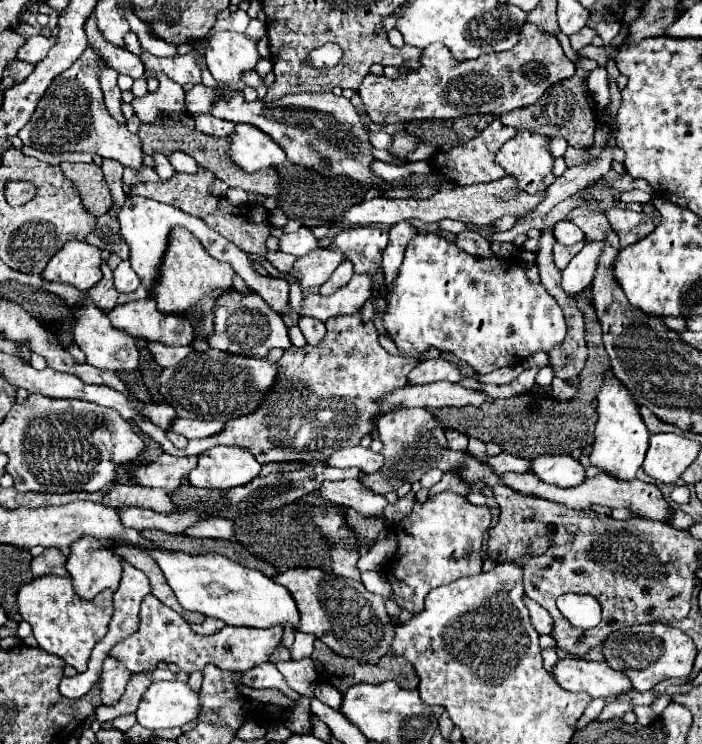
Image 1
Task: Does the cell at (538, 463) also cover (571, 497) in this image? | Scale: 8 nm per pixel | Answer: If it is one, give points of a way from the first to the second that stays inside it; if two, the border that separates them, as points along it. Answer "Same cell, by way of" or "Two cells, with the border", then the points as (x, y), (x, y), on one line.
Two cells, with the border (529, 470), (536, 474), (540, 481), (563, 488), (580, 486), (588, 478)

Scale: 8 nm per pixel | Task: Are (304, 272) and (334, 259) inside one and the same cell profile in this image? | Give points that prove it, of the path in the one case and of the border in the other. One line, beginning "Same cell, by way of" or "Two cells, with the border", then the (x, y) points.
Same cell, by way of (313, 271)

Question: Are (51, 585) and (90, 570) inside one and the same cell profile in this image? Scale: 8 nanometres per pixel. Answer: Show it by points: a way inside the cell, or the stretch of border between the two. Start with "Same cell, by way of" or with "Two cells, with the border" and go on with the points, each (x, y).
Two cells, with the border (70, 577), (72, 578), (75, 592), (81, 598), (84, 598), (84, 601), (91, 601), (103, 590), (111, 589), (114, 591)

